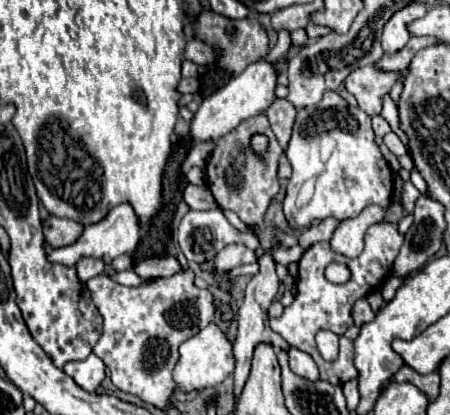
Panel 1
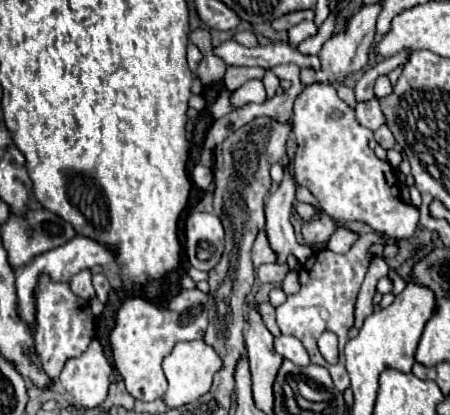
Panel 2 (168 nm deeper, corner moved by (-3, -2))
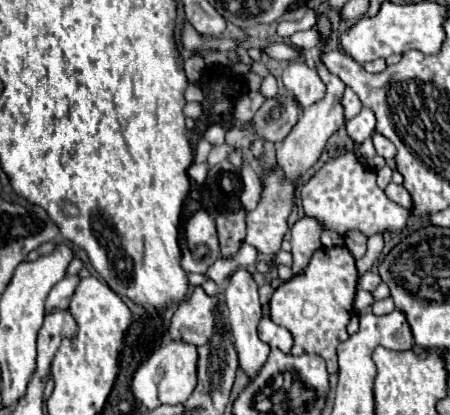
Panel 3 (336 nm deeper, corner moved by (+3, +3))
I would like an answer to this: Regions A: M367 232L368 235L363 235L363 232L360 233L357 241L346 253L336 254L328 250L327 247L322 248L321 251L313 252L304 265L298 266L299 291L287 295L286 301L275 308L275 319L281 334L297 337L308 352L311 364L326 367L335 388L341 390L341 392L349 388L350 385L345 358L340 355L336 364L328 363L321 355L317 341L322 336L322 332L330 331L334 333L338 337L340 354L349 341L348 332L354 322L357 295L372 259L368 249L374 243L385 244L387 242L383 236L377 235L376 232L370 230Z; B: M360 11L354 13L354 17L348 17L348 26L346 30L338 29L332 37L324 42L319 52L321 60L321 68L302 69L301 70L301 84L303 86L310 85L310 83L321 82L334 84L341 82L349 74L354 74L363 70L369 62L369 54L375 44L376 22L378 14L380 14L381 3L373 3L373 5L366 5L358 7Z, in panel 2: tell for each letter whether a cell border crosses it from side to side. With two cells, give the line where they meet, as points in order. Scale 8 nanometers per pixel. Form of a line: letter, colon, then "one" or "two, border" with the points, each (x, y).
A: one
B: one

